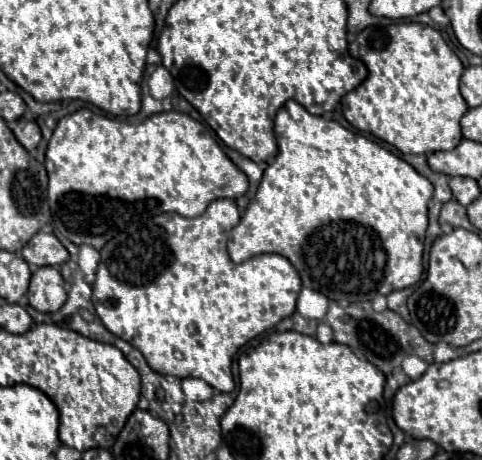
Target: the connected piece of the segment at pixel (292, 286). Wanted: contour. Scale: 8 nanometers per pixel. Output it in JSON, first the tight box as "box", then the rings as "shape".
{"box":[93,199,301,393],"shape":[[[217,199],[213,201],[207,211],[195,219],[187,219],[181,217],[177,213],[161,213],[151,217],[149,221],[137,223],[133,227],[129,227],[127,231],[119,233],[117,237],[113,237],[103,249],[101,249],[101,261],[99,261],[99,269],[97,269],[97,279],[93,283],[93,305],[95,311],[99,315],[99,319],[103,321],[103,325],[117,337],[129,341],[133,347],[137,347],[143,357],[147,359],[149,367],[159,373],[159,375],[173,375],[177,379],[185,379],[185,377],[197,377],[203,379],[205,383],[209,383],[213,389],[221,391],[221,393],[229,393],[235,389],[233,383],[233,375],[231,375],[231,361],[233,355],[239,351],[239,347],[243,347],[247,341],[251,341],[253,337],[273,329],[281,319],[289,317],[295,313],[295,303],[301,291],[301,279],[299,273],[295,271],[295,267],[289,263],[289,259],[281,257],[281,255],[257,255],[247,259],[245,263],[237,265],[233,261],[229,261],[227,255],[227,235],[229,231],[239,223],[239,209],[235,205],[233,199]]]}

